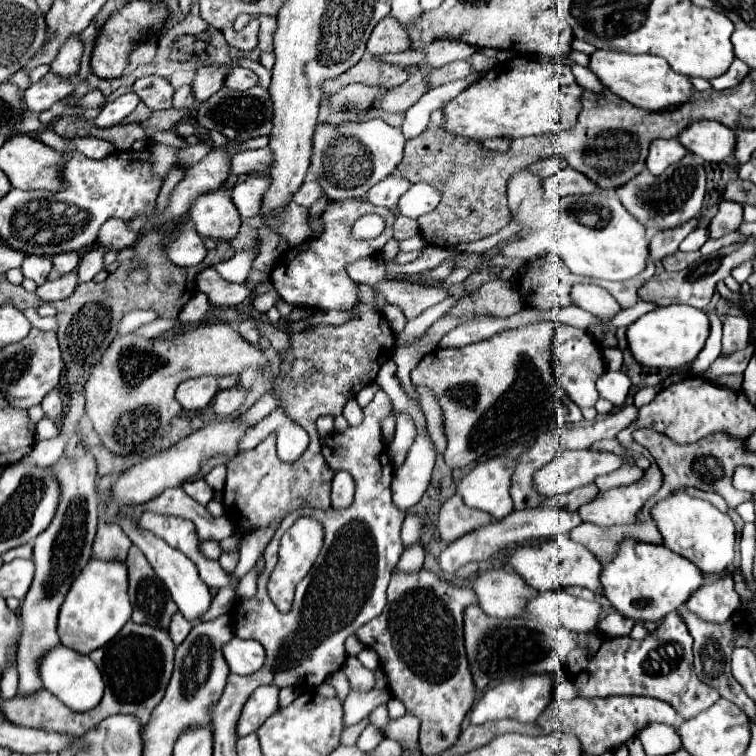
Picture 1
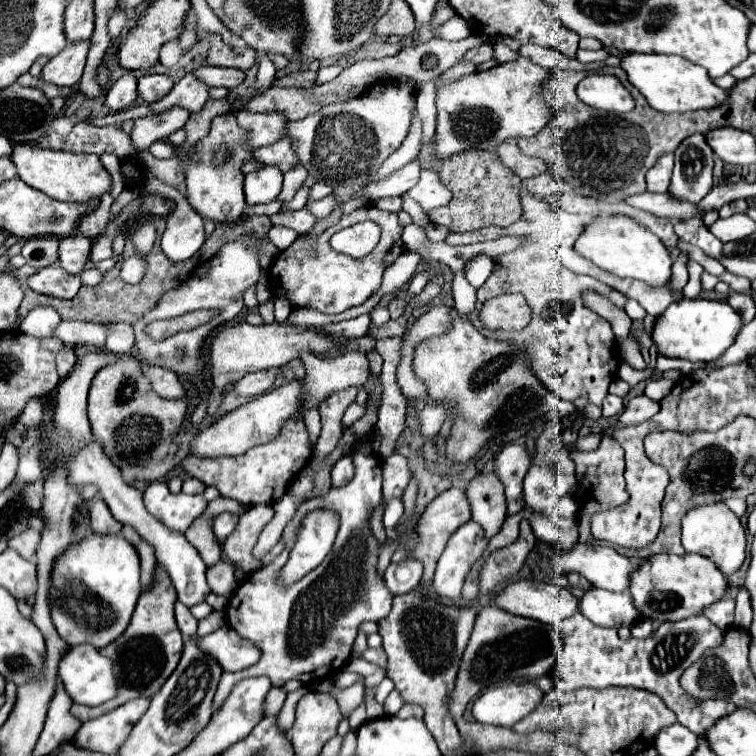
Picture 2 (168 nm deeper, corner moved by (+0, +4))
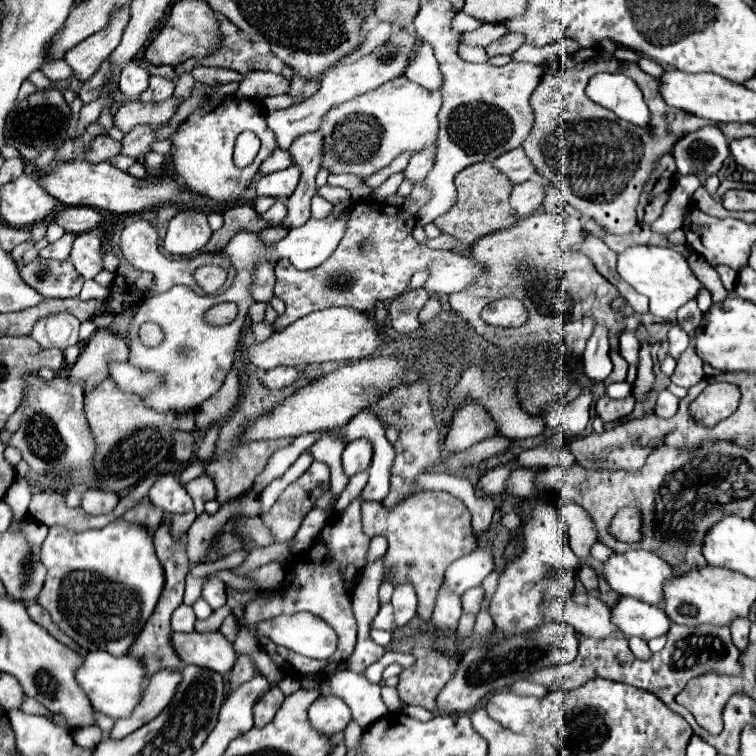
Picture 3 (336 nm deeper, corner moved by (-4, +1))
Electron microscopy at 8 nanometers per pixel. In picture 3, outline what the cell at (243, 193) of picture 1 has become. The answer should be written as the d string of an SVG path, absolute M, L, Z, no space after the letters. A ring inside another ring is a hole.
M290 166L286 170L278 170L272 174L262 176L256 182L256 194L258 196L274 196L274 198L286 198L296 190L296 184L300 180L300 168Z

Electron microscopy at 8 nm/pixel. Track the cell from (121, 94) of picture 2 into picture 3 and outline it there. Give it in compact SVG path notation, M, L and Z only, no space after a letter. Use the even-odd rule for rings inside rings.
M138 60L128 62L120 76L120 92L126 94L126 98L130 100L138 98L144 92L144 88L148 88L148 76L148 70Z

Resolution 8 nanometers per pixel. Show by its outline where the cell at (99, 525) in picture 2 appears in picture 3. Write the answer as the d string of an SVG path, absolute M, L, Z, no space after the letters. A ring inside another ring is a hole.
M86 490L82 492L82 502L80 506L92 514L92 516L100 516L100 514L108 514L116 508L120 496L118 494L112 494L112 492L104 492L104 490Z

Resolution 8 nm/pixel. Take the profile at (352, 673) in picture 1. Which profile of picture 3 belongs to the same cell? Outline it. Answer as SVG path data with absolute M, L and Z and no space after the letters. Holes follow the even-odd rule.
M350 722L344 730L344 736L346 736L346 748L348 750L354 750L358 744L360 744L360 738L362 738L362 728L356 726L356 722Z

